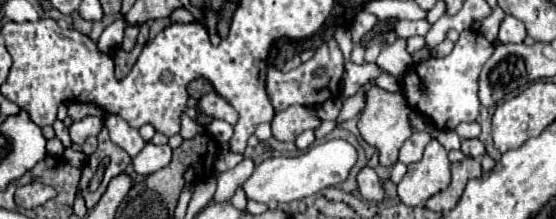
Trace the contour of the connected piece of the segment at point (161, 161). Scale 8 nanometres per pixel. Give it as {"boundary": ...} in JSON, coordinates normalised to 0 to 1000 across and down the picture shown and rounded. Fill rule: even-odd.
{"boundary":[[[263,653],[263,671],[237,726],[241,781],[252,799],[270,799],[291,763],[299,763],[309,726],[306,662],[277,662]]]}

